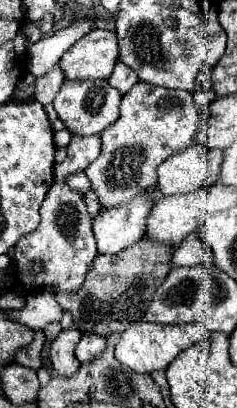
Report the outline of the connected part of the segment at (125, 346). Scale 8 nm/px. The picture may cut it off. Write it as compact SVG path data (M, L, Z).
M135 321L129 329L121 333L119 343L115 345L115 357L121 365L133 369L135 373L153 373L157 369L167 369L167 365L193 343L207 339L209 331L203 323L189 323L189 325L155 325L147 321Z

